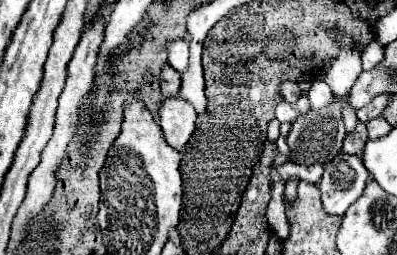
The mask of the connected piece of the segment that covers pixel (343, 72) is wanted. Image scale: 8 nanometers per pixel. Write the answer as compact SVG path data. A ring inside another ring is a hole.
M334 25L326 27L326 33L332 41L336 41L338 45L338 55L332 61L332 65L324 71L322 81L326 81L332 89L334 95L344 97L348 95L350 85L358 79L358 75L362 73L360 67L360 55L362 55L362 43L342 31L338 31Z

